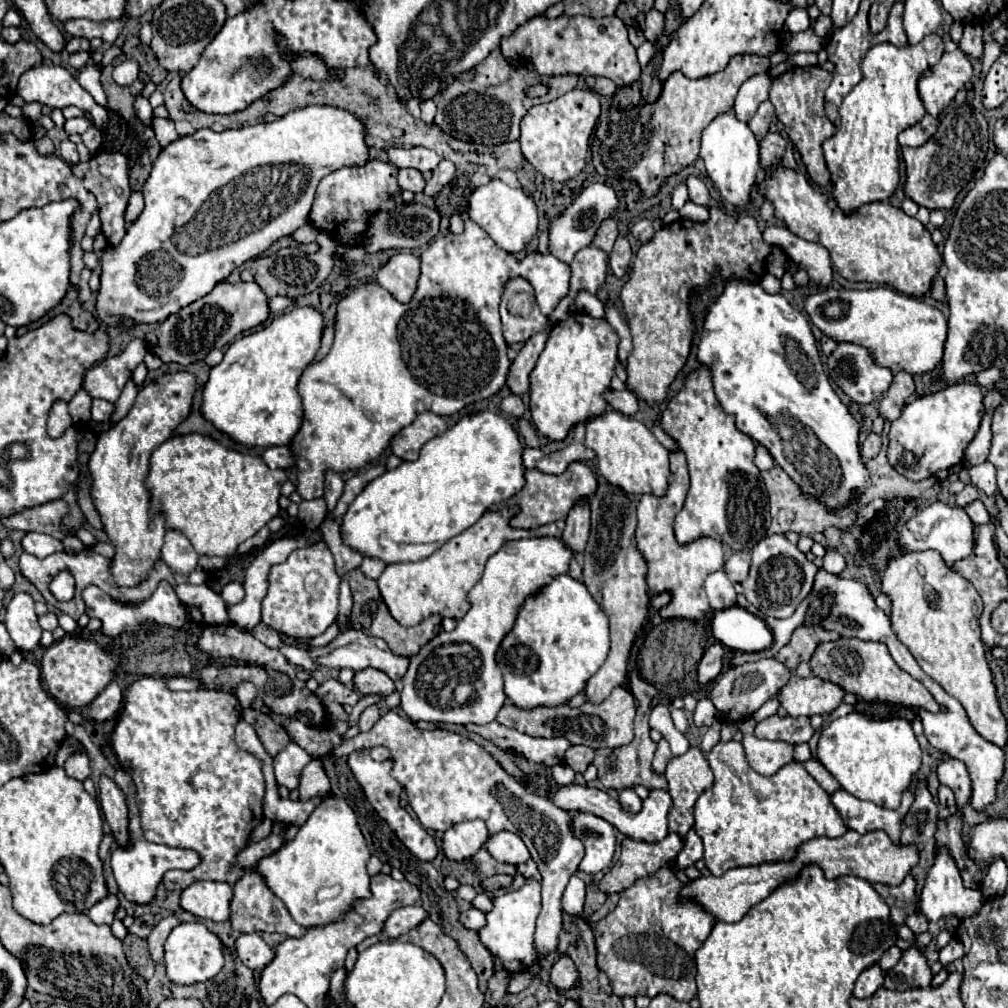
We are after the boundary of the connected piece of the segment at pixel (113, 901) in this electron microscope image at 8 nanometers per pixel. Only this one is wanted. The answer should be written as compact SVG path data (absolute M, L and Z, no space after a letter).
M112 894L112 896L108 896L108 898L104 898L102 902L98 902L96 906L92 906L90 910L88 910L88 916L90 916L90 920L92 922L96 922L96 924L112 924L112 920L114 920L114 912L120 908L120 902L118 902L118 898Z

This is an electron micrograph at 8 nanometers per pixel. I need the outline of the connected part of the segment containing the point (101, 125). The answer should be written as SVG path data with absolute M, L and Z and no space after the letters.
M40 64L36 68L30 68L28 72L24 72L20 76L20 84L18 84L18 94L24 98L24 102L38 102L42 106L50 106L50 108L66 108L66 106L78 106L84 112L92 114L92 122L96 124L96 128L100 132L108 130L108 112L104 106L98 106L92 96L78 84L78 80L62 66L48 66L48 64Z

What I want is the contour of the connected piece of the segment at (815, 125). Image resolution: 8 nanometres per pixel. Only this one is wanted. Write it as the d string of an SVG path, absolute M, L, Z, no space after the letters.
M794 66L792 70L774 78L772 90L770 90L770 102L776 108L778 120L784 124L788 138L798 148L810 178L818 186L826 186L830 182L830 170L828 170L824 154L822 154L822 142L826 138L830 138L836 130L836 126L828 120L828 116L824 112L824 92L830 86L830 82L832 82L832 74L822 70L820 66L806 66L806 68Z

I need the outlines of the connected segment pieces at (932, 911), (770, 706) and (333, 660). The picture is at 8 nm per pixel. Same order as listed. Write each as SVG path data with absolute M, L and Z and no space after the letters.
M938 848L936 852L936 860L926 876L926 884L922 888L920 894L920 910L928 920L940 920L946 916L958 916L958 918L966 918L972 916L980 910L982 906L982 894L980 890L968 890L962 886L962 878L960 878L960 870L956 868L954 856L950 854L948 848Z
M778 696L776 698L772 698L772 700L768 700L756 714L752 715L752 718L756 720L756 722L761 722L762 720L768 718L769 716L772 716L777 713L778 710Z
M348 630L332 646L322 650L324 654L316 658L320 666L330 668L352 668L354 672L364 668L376 668L388 674L394 682L402 680L410 660L406 656L396 656L382 638L366 636L360 630Z

